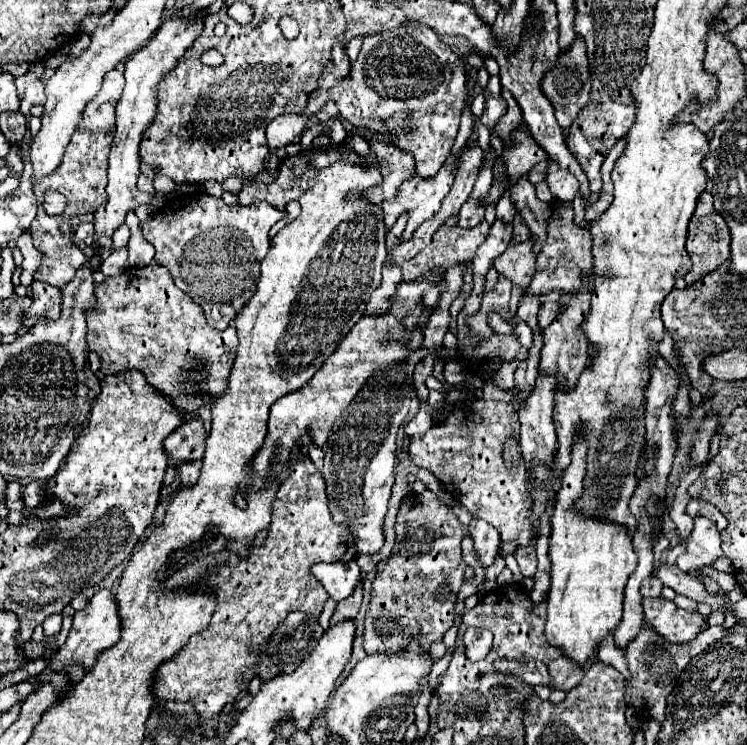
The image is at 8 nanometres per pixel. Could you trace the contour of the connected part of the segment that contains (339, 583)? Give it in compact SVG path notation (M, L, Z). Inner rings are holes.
M354 560L350 562L332 562L332 564L314 564L310 574L326 588L326 592L336 600L344 600L352 594L358 584L360 568Z

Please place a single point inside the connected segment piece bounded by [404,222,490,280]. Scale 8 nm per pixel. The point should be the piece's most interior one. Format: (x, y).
(450, 246)

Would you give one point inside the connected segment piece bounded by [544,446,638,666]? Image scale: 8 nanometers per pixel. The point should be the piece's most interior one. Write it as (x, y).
(591, 561)

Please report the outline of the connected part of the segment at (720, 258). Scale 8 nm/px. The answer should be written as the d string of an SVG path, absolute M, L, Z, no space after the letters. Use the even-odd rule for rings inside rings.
M702 192L700 198L698 198L696 210L694 210L694 214L690 218L690 224L688 224L686 252L688 252L690 262L692 262L692 270L684 276L686 284L698 282L700 278L704 278L712 270L716 270L720 264L724 264L728 260L728 256L730 256L730 230L728 230L724 218L714 210L710 192Z

